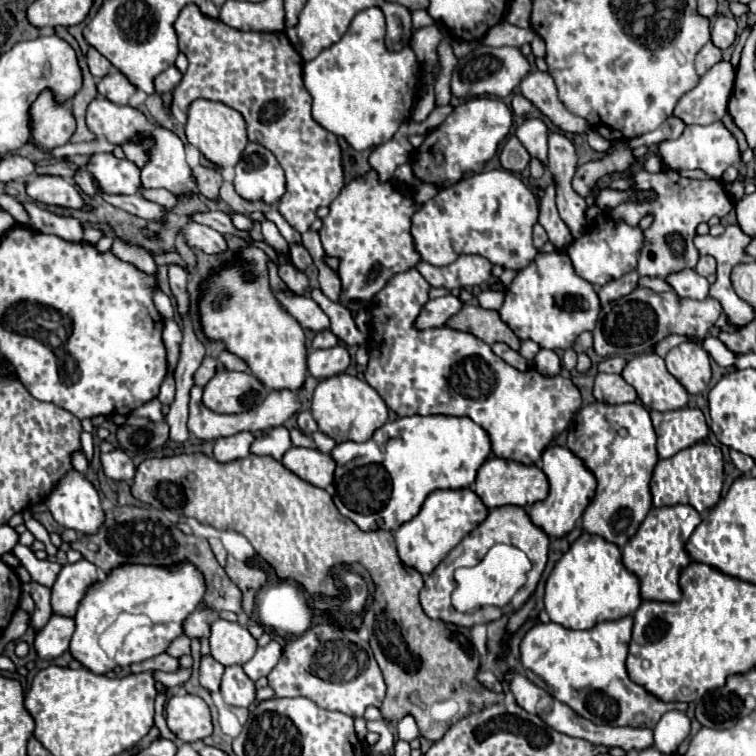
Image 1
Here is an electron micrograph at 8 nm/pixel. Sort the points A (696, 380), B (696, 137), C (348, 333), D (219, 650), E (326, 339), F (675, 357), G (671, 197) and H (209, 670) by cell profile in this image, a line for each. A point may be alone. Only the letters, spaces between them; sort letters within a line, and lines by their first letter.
A F
B
C
D
E
G
H

